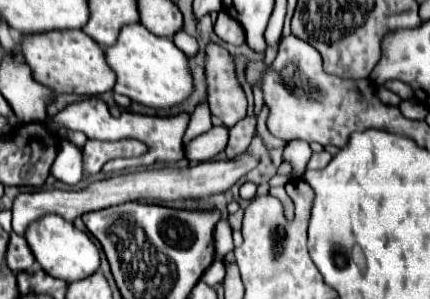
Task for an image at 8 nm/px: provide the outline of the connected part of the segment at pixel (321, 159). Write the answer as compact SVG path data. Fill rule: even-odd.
M326 150L320 152L320 154L312 154L312 158L310 158L310 162L308 162L308 168L312 168L312 170L314 170L314 168L316 168L316 170L326 168L330 160L332 160L332 154L328 154Z

